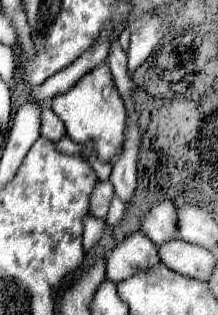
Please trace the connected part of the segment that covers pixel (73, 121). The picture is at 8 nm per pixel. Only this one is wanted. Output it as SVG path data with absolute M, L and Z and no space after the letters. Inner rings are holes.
M107 63L87 73L67 93L53 97L53 111L63 121L65 131L73 139L73 143L81 145L87 153L95 153L99 161L111 163L115 157L121 155L127 129L127 109L111 79Z

